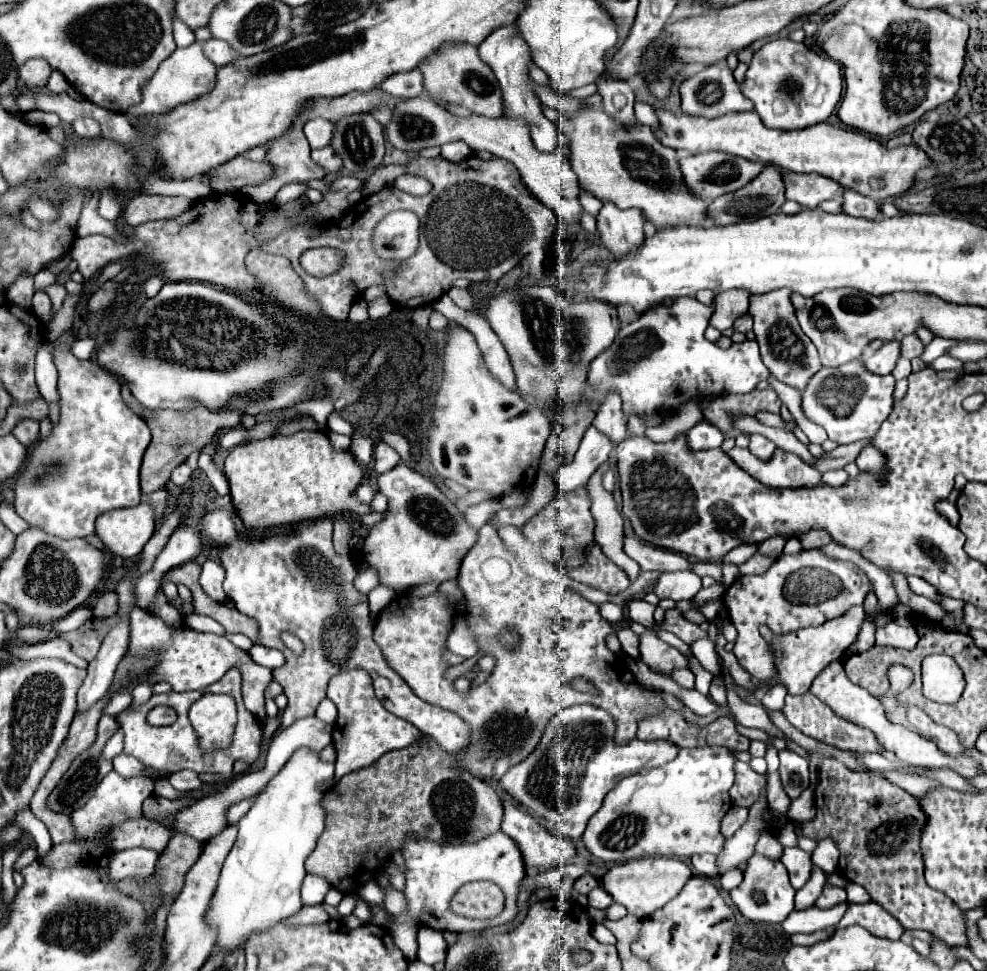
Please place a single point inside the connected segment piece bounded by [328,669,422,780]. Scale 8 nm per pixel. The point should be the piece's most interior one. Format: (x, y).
(366, 730)

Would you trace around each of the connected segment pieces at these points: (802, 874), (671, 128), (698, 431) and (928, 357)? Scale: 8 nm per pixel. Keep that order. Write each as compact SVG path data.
M784 848L784 856L782 856L782 864L786 866L788 874L790 874L790 882L796 890L800 890L808 878L810 878L810 854L800 850L800 848Z
M656 110L656 114L660 118L660 128L654 134L664 146L676 149L678 162L680 158L704 152L726 152L752 162L774 164L790 172L816 172L874 200L886 200L908 192L918 180L918 170L934 164L914 142L908 146L886 148L862 130L840 128L828 122L804 130L776 130L766 128L766 124L758 120L756 112L736 112L714 120L672 114L666 110Z
M700 420L696 426L688 430L688 446L692 450L710 450L718 448L724 442L724 434L710 424L710 420Z
M938 336L926 346L926 350L924 350L924 356L920 356L926 365L930 364L932 360L936 360L938 356L944 356L952 346L956 346L958 344L958 340L938 340Z

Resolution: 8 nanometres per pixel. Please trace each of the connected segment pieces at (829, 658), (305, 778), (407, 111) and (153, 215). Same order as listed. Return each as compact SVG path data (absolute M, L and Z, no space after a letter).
M854 606L848 612L844 612L840 618L828 620L822 626L812 626L812 628L802 628L798 632L786 634L786 636L774 636L768 628L762 626L762 636L772 640L774 646L774 656L776 656L776 668L778 676L772 680L772 684L782 682L790 694L806 694L812 680L818 676L822 668L826 668L830 662L838 660L844 656L846 648L854 644L858 638L858 632L866 620L866 608L864 606Z
M298 748L254 798L248 814L240 818L238 838L224 862L208 912L208 920L218 928L216 946L234 950L246 944L256 930L266 930L278 920L300 912L300 884L306 876L304 862L316 848L326 820L326 810L320 804L324 796L322 784L332 778L332 762L324 762L310 748Z
M426 94L398 104L392 110L392 114L394 116L392 116L390 124L384 130L394 148L406 150L406 152L418 152L428 146L442 146L446 142L464 140L474 152L486 150L498 158L510 160L518 168L528 190L538 200L548 204L562 220L566 220L570 224L580 224L582 204L578 200L580 186L578 186L576 174L572 172L568 160L564 160L561 154L557 152L546 154L536 150L530 138L530 124L524 118L520 118L520 116L486 118L486 116L478 116L478 114L462 118L462 116L454 116L448 110L440 108Z
M138 194L134 196L126 208L124 208L124 218L132 226L140 226L150 220L168 220L174 216L180 216L182 212L190 210L194 200L184 198L184 196L148 196L148 194Z

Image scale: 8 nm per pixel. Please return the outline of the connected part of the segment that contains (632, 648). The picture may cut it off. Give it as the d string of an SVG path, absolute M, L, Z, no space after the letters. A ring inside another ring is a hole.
M628 626L618 630L618 638L620 638L622 650L626 654L632 654L632 658L640 658L640 640L638 640L638 636Z

